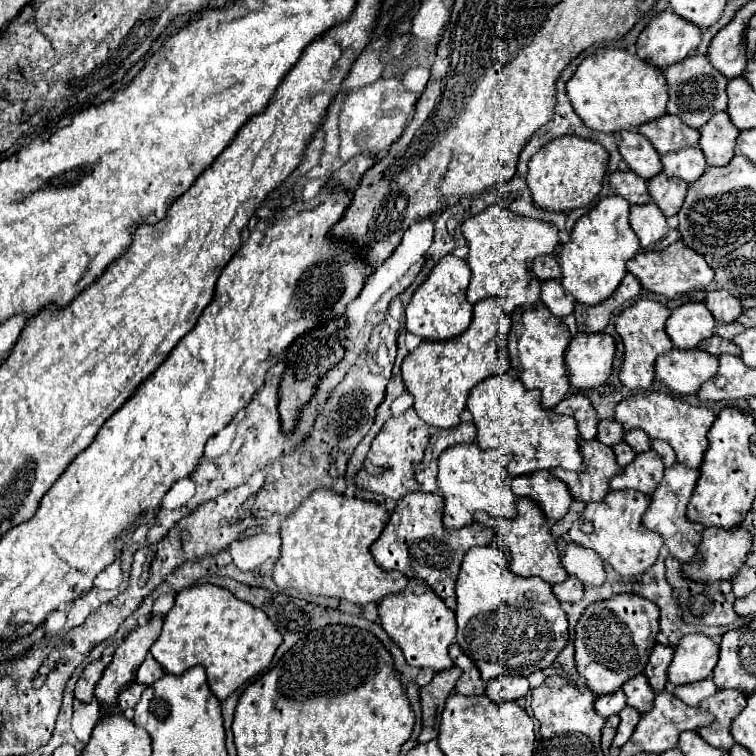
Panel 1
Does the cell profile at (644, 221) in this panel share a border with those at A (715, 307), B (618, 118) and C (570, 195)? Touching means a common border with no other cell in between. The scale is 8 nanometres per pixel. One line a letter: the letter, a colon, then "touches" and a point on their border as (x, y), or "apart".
A: apart
B: apart
C: apart

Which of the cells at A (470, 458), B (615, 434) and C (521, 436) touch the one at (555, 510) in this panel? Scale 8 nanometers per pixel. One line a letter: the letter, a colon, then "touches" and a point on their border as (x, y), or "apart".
A: touches (512, 492)
B: apart
C: touches (530, 473)

